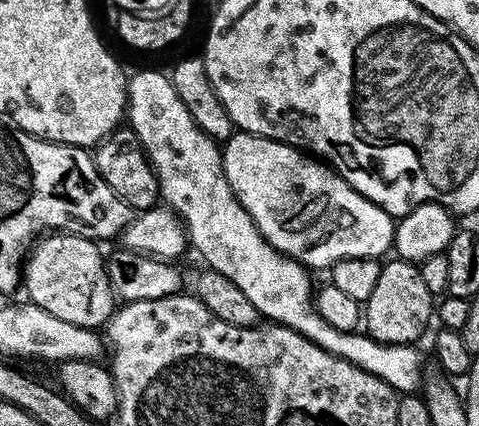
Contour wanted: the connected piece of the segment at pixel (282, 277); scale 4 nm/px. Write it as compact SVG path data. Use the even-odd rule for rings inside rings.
M141 70L134 78L128 79L127 122L133 125L133 130L137 133L138 140L141 141L140 149L152 167L156 185L158 187L161 185L160 201L173 210L184 223L188 233L188 243L206 261L204 263L210 269L231 280L243 292L247 300L250 300L260 317L264 319L267 317L268 321L276 325L286 326L311 340L321 350L337 358L345 358L365 371L371 371L372 367L367 358L356 352L356 339L345 340L346 335L342 331L331 328L317 313L313 299L313 287L311 288L306 267L296 259L279 253L258 232L251 216L241 207L240 200L235 197L229 181L226 180L222 147L199 128L191 112L184 106L183 100L176 94L168 73L160 74L157 70Z

